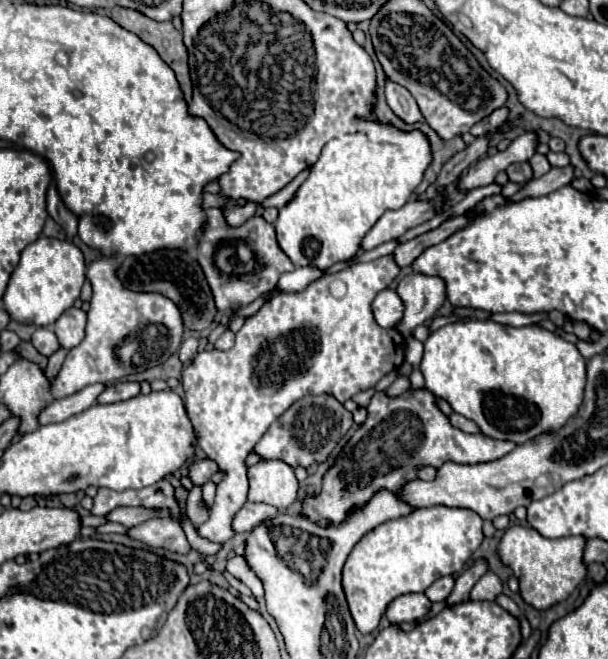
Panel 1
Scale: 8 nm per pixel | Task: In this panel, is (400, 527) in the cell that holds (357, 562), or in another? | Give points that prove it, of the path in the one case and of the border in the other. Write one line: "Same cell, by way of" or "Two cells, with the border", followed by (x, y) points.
Same cell, by way of (374, 563), (399, 546)

